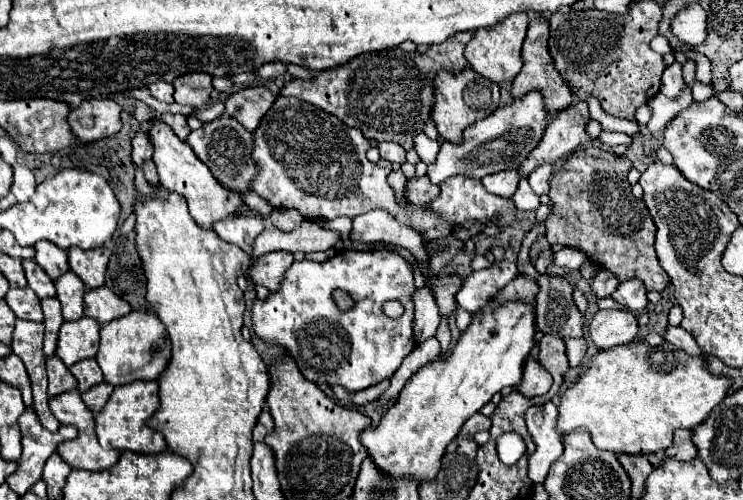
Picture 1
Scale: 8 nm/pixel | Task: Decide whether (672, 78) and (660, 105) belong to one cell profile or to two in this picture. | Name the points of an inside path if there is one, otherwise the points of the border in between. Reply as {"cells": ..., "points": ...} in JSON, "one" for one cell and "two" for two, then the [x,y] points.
{"cells":"two","points":[[660,92],[668,98],[676,99],[690,86]]}

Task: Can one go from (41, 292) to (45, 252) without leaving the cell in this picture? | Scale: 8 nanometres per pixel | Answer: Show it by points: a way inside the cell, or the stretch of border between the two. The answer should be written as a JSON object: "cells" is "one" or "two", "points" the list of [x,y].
{"cells":"two","points":[[34,259],[38,266],[54,281]]}

